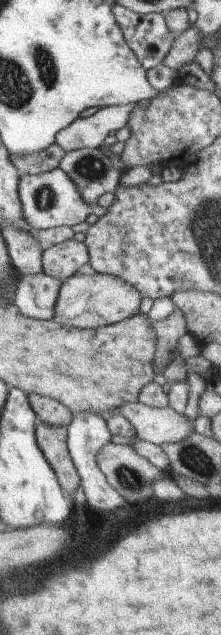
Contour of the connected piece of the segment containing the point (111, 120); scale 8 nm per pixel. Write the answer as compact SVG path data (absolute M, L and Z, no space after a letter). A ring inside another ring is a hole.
M137 104L105 106L92 116L80 117L57 134L57 143L66 151L83 148L100 148L104 140L112 134L129 126L129 120Z

